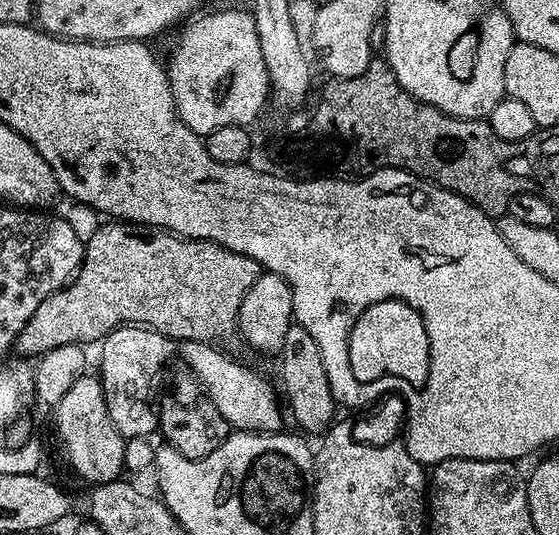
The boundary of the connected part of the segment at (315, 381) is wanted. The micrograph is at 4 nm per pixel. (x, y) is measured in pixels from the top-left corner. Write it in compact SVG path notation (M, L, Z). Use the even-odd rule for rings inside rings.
M292 323L289 334L285 334L285 342L277 354L277 360L279 360L279 376L283 379L282 395L285 397L290 419L292 416L304 428L302 429L304 433L326 433L336 419L337 401L329 386L329 374L325 374L321 346L317 346L313 334L309 334L309 330L305 330L300 324Z

